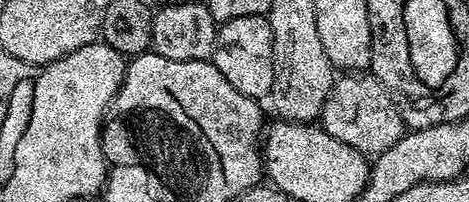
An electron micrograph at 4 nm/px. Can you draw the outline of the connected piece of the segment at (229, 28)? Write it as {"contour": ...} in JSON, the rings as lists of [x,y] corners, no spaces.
{"contour":[[[239,16],[237,20],[221,23],[212,61],[236,92],[255,100],[269,99],[274,83],[274,37],[269,17]]]}

